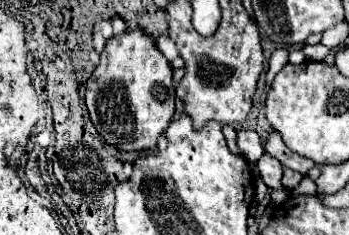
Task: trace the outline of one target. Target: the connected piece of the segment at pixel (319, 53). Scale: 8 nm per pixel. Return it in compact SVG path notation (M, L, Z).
M316 43L316 45L306 45L306 47L302 47L302 53L306 55L308 61L324 61L324 57L330 53L330 49L324 47L322 43Z

